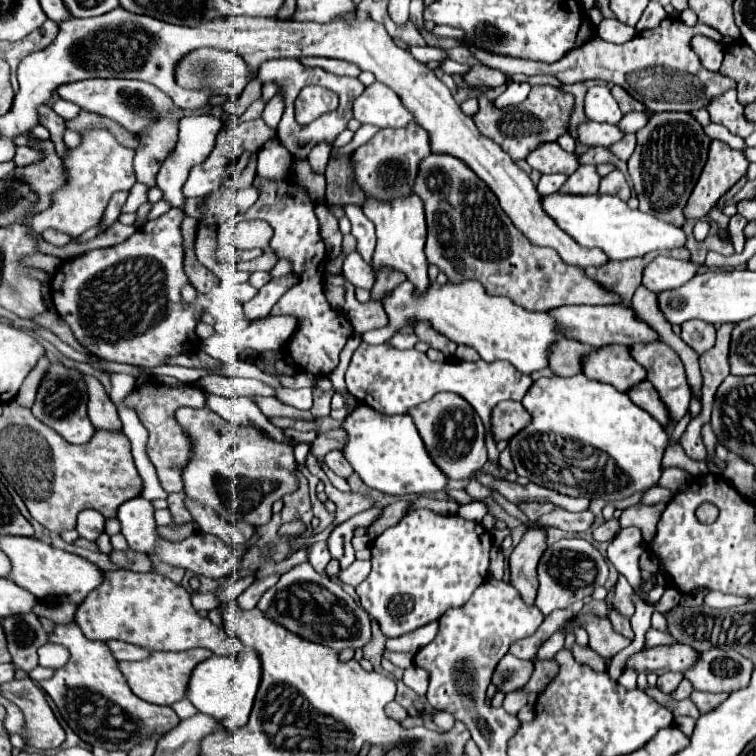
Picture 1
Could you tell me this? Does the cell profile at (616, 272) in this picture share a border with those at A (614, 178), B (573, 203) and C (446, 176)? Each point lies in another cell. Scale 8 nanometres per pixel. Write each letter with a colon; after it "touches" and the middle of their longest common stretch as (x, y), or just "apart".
A: apart
B: touches (633, 257)
C: touches (604, 286)

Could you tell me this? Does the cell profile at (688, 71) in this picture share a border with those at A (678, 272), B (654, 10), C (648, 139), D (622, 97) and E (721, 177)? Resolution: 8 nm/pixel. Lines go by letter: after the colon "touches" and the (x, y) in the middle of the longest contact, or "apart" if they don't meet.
A: apart
B: touches (653, 28)
C: touches (669, 111)
D: touches (631, 95)
E: apart

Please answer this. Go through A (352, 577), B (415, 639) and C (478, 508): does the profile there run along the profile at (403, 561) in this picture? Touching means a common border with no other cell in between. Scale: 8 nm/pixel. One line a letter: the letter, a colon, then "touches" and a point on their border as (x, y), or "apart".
A: touches (366, 576)
B: touches (412, 630)
C: touches (468, 520)

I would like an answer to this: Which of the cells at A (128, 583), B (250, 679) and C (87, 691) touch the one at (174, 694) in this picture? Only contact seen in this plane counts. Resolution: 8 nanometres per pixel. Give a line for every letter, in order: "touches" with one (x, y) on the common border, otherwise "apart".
A: touches (184, 650)
B: touches (191, 673)
C: touches (136, 694)

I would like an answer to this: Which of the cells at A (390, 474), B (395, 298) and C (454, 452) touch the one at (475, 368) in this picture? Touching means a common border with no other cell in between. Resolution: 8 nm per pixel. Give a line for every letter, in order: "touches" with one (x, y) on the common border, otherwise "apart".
A: touches (381, 412)
B: touches (507, 362)
C: touches (469, 404)

